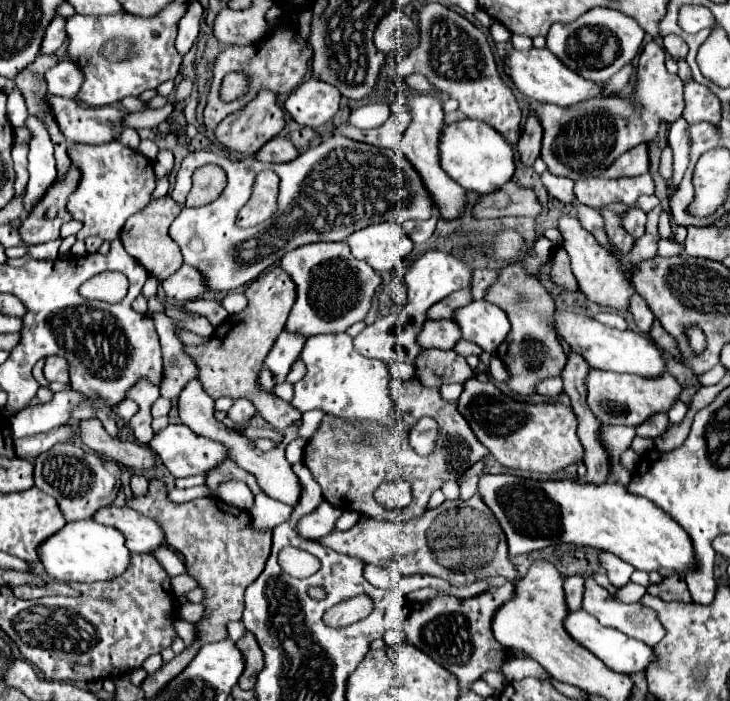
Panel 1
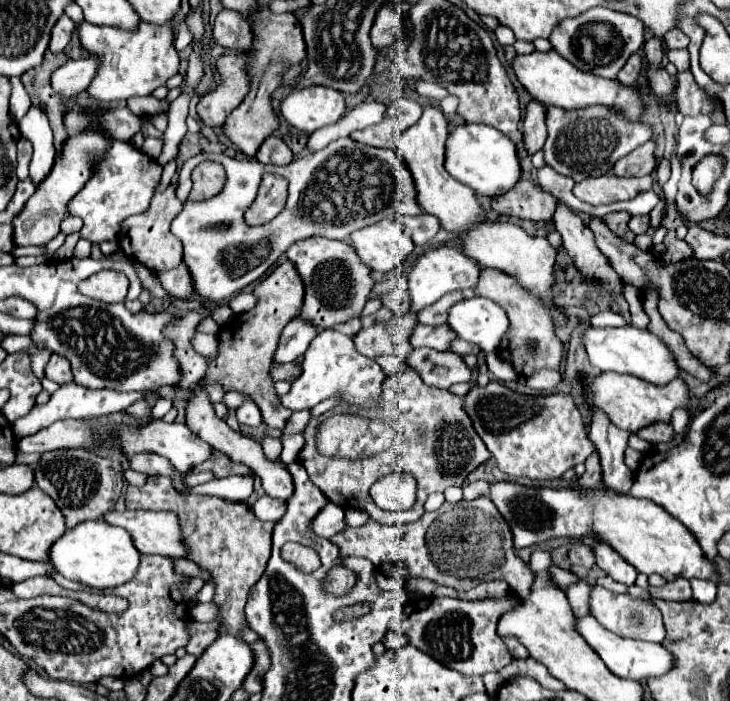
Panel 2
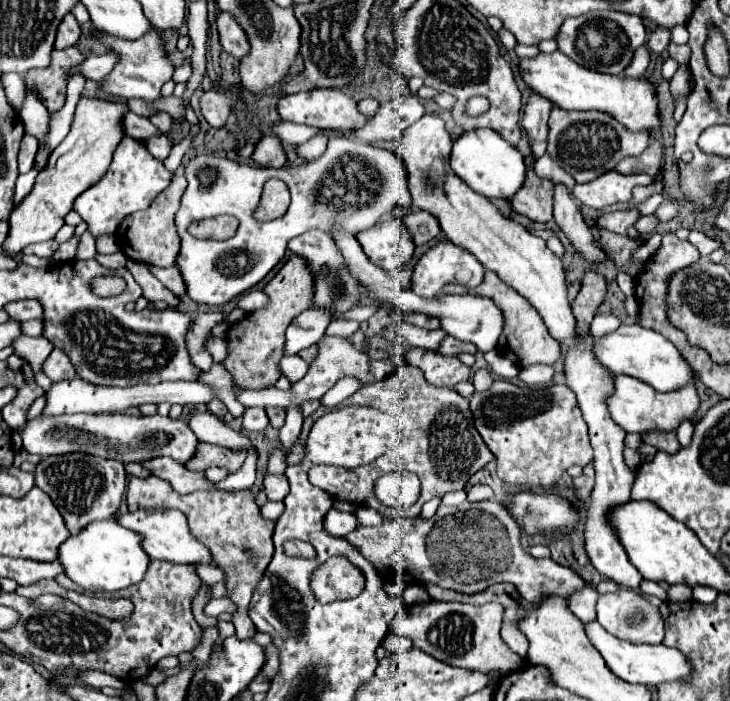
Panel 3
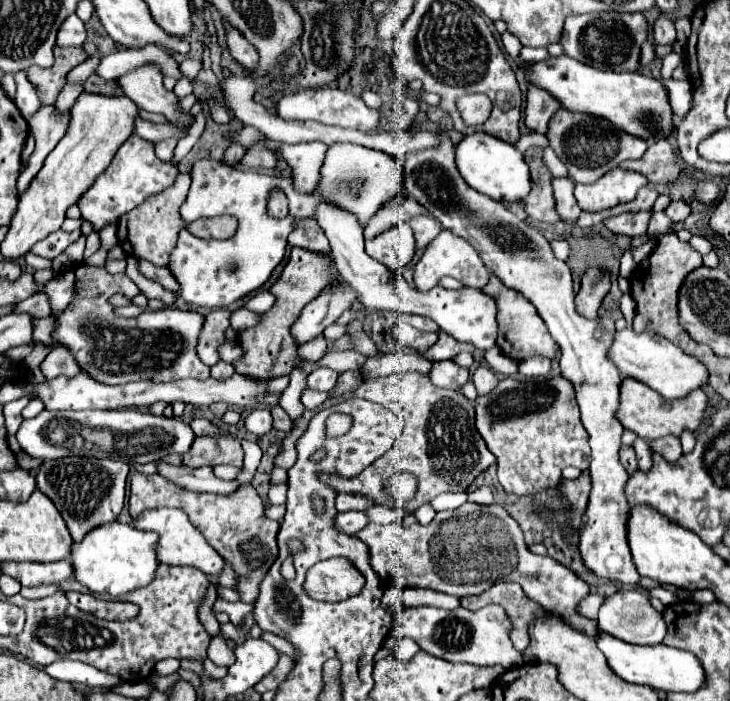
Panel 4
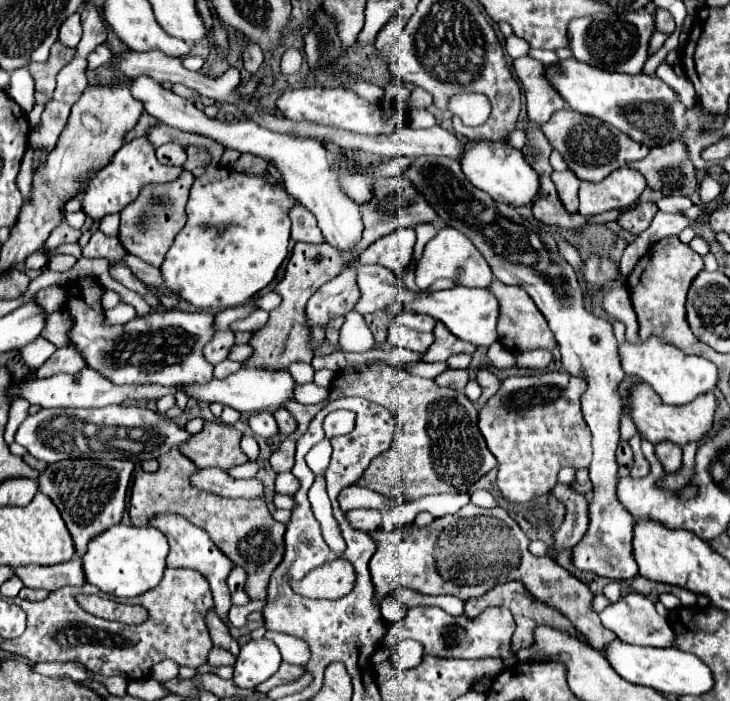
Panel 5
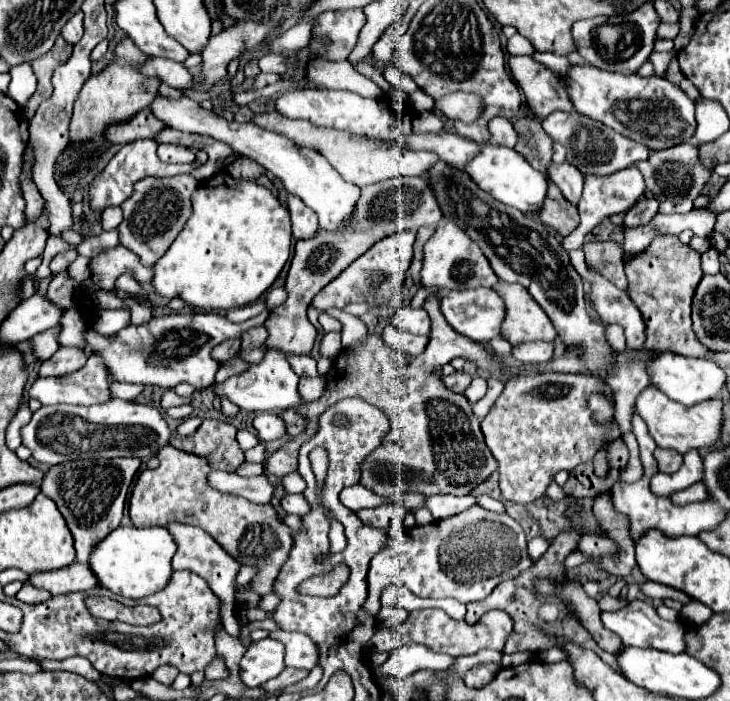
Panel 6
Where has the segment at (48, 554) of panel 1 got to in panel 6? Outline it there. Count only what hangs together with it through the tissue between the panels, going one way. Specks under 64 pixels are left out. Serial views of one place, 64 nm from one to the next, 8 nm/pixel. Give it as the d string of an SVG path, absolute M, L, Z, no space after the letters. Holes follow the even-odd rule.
M118 526L104 540L100 540L98 546L94 546L88 564L102 588L118 596L138 600L158 592L168 584L172 574L170 560L174 552L176 552L176 544L168 534L168 530L162 526L152 526L152 528Z

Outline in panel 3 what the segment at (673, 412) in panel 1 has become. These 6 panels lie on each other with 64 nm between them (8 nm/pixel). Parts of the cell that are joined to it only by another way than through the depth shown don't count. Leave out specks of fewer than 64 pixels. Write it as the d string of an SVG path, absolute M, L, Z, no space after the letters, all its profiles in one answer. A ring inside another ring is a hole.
M682 420L682 424L676 428L676 434L678 434L678 440L682 447L688 446L690 444L690 438L692 438L692 432L694 432L694 426L690 420Z

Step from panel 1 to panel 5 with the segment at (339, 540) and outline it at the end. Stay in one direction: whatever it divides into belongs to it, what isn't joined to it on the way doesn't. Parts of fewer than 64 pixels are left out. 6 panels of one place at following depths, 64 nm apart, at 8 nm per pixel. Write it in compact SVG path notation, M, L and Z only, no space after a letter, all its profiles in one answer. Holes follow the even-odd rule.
M466 504L456 514L436 518L424 528L416 524L396 528L392 532L376 528L370 536L374 536L374 544L378 544L370 560L376 602L394 588L410 588L422 594L450 594L460 600L468 600L482 596L500 582L522 580L530 596L562 612L562 616L566 616L594 648L602 650L604 644L616 638L614 632L608 632L600 624L598 614L590 610L592 592L588 584L558 566L550 556L530 554L530 540L502 506L480 508L476 504Z

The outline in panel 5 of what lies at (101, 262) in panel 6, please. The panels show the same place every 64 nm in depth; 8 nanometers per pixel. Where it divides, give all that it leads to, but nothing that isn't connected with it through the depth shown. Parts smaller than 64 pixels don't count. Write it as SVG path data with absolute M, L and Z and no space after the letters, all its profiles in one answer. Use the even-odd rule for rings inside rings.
M126 254L124 262L130 266L130 270L134 272L134 276L136 276L138 280L142 280L144 284L152 284L152 286L162 288L162 274L158 272L156 266L150 266L150 264L146 264L142 258L132 256L132 254Z

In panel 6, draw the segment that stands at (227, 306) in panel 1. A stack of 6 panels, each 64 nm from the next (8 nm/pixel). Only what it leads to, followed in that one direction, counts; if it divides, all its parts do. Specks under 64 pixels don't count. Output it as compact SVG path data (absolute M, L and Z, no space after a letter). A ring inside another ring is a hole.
M274 288L274 290L270 290L270 292L264 296L264 302L266 302L266 308L268 308L268 310L278 308L284 300L286 300L286 290L284 290L284 288Z

